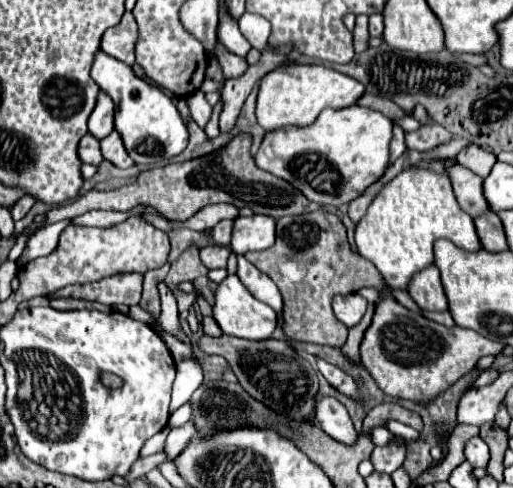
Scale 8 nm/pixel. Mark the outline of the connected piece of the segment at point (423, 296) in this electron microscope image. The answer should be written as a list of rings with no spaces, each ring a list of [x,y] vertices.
[[[435,265],[413,275],[407,291],[425,311],[449,311],[449,303],[441,285],[441,273]]]

